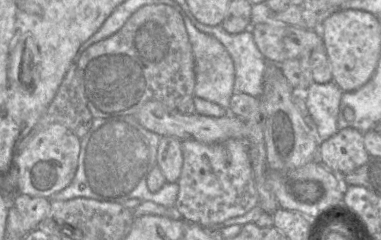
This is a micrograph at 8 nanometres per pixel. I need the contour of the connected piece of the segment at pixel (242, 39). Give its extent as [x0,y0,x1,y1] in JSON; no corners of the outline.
[192,19,267,97]

